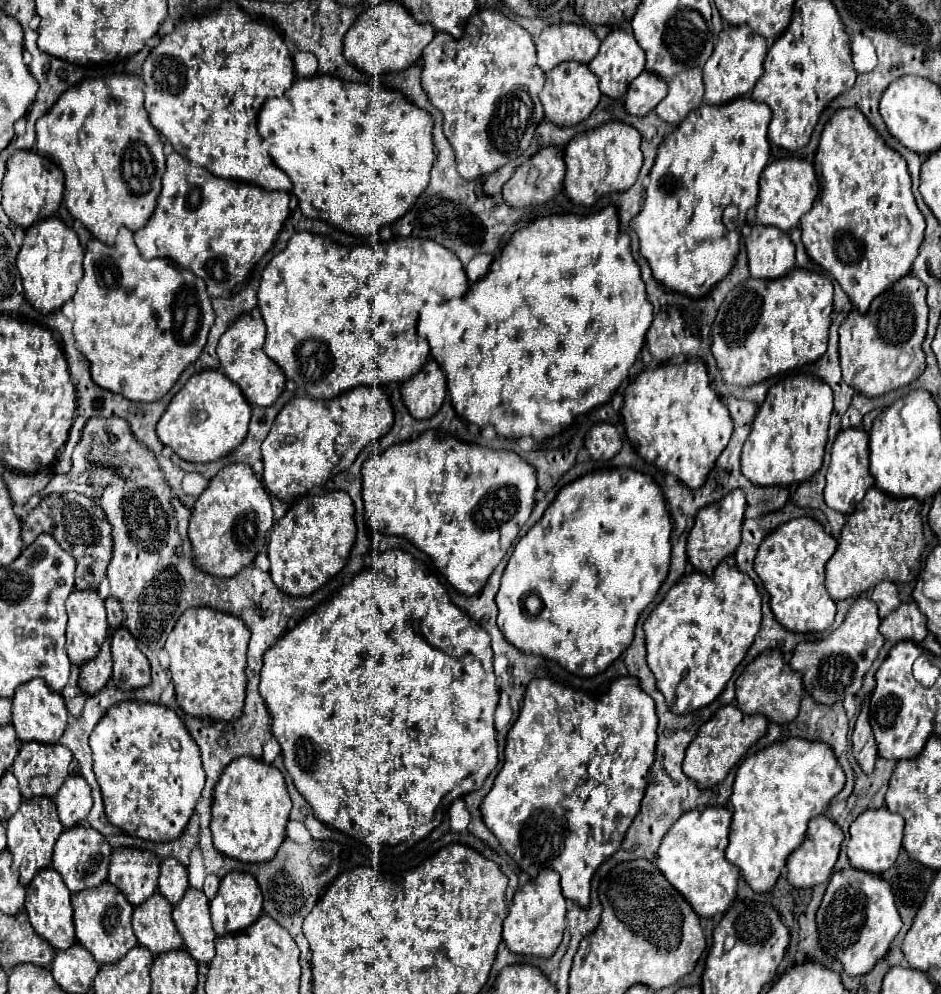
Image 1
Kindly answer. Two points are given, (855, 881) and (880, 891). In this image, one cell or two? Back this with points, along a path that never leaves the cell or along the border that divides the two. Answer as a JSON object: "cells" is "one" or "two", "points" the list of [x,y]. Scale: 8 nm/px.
{"cells":"one","points":[[867,880]]}

